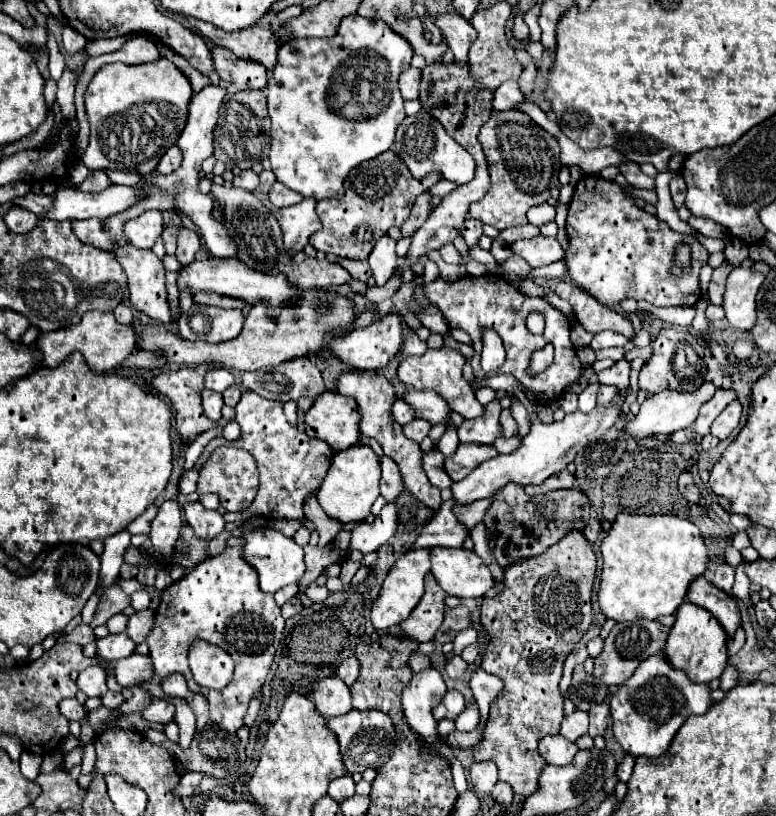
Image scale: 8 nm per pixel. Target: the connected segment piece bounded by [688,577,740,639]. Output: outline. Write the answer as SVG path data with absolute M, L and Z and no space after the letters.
M700 577L696 579L696 583L692 583L688 591L688 601L710 611L718 619L718 623L724 627L728 639L734 637L736 629L740 627L740 613L738 613L736 601L730 595L726 595L724 591L708 583L704 577Z

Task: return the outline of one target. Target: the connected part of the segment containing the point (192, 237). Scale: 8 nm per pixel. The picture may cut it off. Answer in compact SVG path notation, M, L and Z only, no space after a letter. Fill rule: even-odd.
M180 229L180 235L178 235L178 249L176 249L176 257L180 261L180 265L188 265L196 259L200 251L200 237L194 233L194 231L188 231L188 229Z

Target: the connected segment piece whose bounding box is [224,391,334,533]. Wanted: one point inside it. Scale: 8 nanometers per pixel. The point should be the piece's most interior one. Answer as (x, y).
(292, 465)

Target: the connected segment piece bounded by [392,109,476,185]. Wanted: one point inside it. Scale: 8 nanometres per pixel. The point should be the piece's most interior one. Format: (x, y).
(421, 141)

